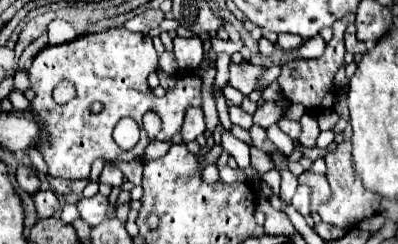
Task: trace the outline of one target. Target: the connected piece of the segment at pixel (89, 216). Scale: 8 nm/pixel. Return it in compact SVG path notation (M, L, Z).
M100 192L96 196L92 196L92 198L80 198L76 202L76 208L80 212L80 218L84 222L88 222L90 226L102 222L102 218L106 218L106 210L112 210L108 206L108 198L102 196Z

